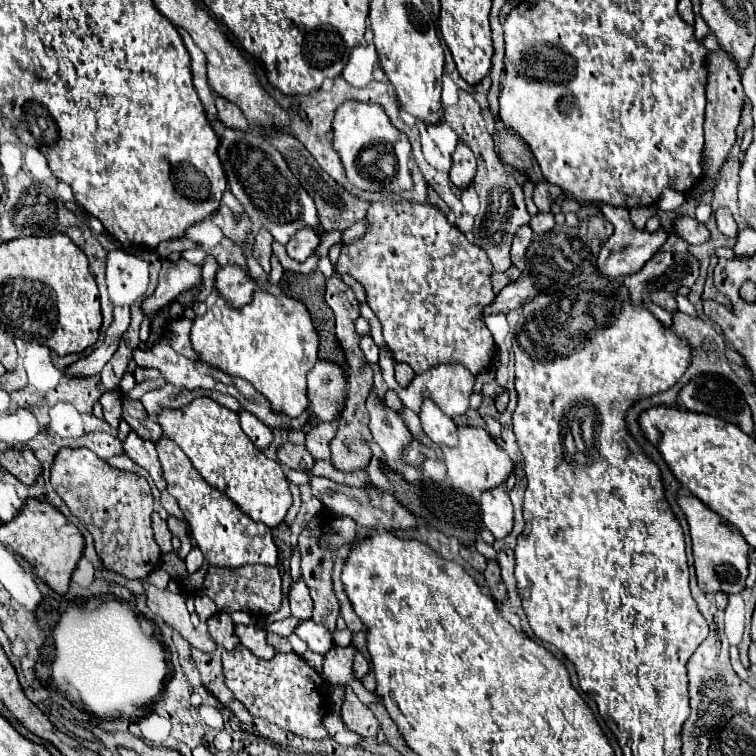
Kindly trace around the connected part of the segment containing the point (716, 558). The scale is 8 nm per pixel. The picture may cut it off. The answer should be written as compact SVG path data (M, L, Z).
M680 493L676 497L682 513L686 515L690 537L692 537L692 551L694 551L694 567L698 577L698 587L704 593L740 593L744 589L744 581L748 577L748 543L744 537L734 529L730 523L726 523L720 515L710 511L706 505L702 505L700 499Z

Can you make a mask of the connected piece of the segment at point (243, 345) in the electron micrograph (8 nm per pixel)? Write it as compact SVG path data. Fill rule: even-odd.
M256 289L252 303L240 309L218 299L216 309L208 309L202 317L196 317L190 343L198 361L230 377L250 381L270 401L274 413L294 419L306 409L306 375L318 361L318 335L302 303L284 295L274 297L262 289Z

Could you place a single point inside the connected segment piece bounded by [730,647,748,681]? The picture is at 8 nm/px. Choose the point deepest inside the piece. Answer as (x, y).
(738, 667)

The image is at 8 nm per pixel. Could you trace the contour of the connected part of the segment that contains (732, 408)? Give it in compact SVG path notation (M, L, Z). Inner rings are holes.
M700 373L682 387L680 399L690 411L724 419L738 425L744 433L752 435L754 423L750 407L736 383L730 379L716 373Z

